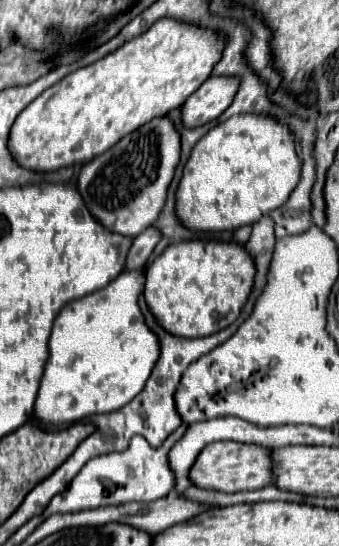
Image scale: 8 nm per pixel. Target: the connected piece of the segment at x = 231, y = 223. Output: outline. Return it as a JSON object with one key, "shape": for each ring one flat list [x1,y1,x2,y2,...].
{"shape":[[236,115,210,129,192,149,184,165,182,179,176,189,176,217,178,221,198,233,234,231,256,223,262,215,284,205,300,177,300,157,296,139,276,119,268,115]]}

